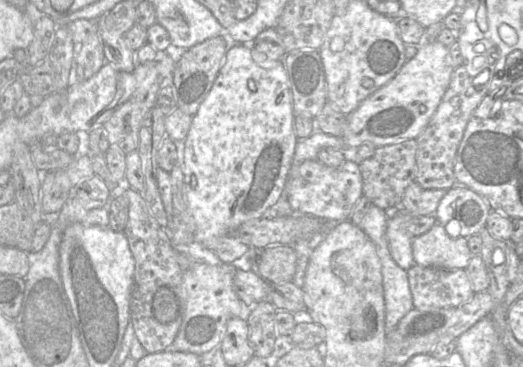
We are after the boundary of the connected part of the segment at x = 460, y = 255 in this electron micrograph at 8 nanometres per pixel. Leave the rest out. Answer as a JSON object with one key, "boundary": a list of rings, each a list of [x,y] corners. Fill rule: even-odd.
{"boundary":[[[439,222],[412,241],[415,264],[438,269],[466,269],[473,256],[466,237],[451,236]]]}

